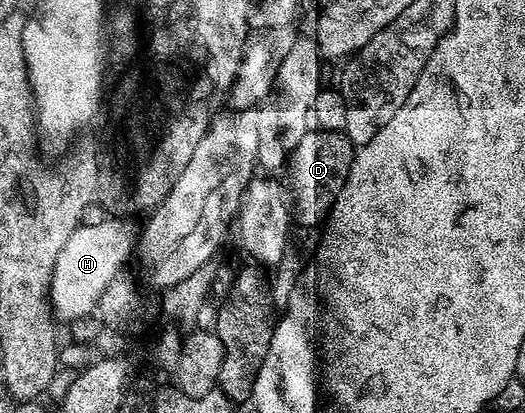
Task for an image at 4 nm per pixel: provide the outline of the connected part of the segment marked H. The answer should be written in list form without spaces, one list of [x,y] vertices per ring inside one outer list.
[[[123,217],[104,219],[74,228],[56,256],[48,293],[50,308],[56,320],[58,318],[69,323],[85,319],[97,307],[97,300],[103,290],[119,277],[118,272],[129,256],[131,259],[135,253],[140,235],[137,223]]]

